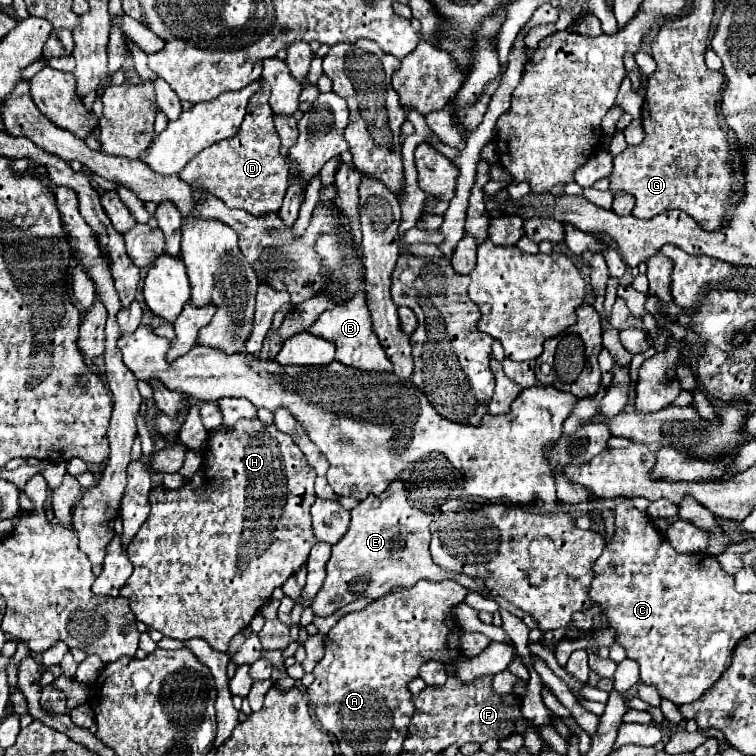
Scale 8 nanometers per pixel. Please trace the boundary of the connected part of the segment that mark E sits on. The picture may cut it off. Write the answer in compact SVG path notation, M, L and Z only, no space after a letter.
M401 478L393 480L379 496L367 496L351 510L351 526L341 542L333 544L331 558L325 566L325 582L315 596L311 608L315 616L329 616L341 606L359 598L383 598L395 588L411 588L419 580L441 582L457 580L467 590L487 592L483 582L441 570L429 554L429 522L431 514L415 508L407 498L407 488Z

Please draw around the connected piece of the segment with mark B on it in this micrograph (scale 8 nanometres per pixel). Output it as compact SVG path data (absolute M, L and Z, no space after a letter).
M355 292L353 298L339 302L335 308L319 314L319 318L313 322L313 326L307 332L333 342L337 348L337 352L335 352L337 362L343 362L347 366L361 368L361 370L379 370L379 372L393 370L393 364L389 362L389 358L387 358L387 354L385 354L383 346L379 344L379 338L373 330L373 320L371 320L371 314L367 308L367 294L365 292Z

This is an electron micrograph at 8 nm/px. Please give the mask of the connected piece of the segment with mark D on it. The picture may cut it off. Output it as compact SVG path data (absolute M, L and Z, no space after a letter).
M263 82L263 88L257 94L253 94L249 100L247 116L239 132L229 140L221 140L209 146L179 172L179 176L187 184L203 186L207 192L221 198L227 208L243 208L257 216L267 212L277 212L281 208L285 190L289 186L287 184L289 168L279 154L281 144L267 98L269 98L269 86L265 86Z

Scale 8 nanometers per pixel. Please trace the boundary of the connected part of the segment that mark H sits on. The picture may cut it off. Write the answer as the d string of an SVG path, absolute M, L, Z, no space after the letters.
M259 418L255 420L241 420L233 428L233 432L227 432L225 428L217 428L213 440L209 440L209 454L205 456L205 462L201 468L195 472L193 478L189 478L179 490L151 490L149 504L151 512L149 518L143 522L139 532L133 536L129 544L129 560L133 564L133 574L129 576L127 584L119 590L121 596L129 598L131 612L139 622L143 622L147 628L159 630L167 638L177 638L177 640L191 640L191 638L203 638L209 642L211 648L225 652L229 646L229 640L247 628L253 620L253 616L265 606L271 598L271 592L277 586L283 586L289 576L293 576L309 558L309 550L317 542L311 526L311 514L309 508L315 502L315 470L305 462L305 454L293 444L293 440L287 434L281 434L273 424L265 426Z

